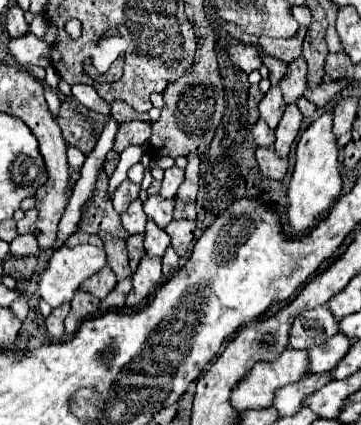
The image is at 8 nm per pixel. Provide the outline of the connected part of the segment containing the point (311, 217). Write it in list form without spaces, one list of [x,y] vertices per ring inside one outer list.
[[[324,112],[316,118],[300,136],[296,146],[296,164],[292,182],[288,186],[288,220],[292,226],[294,236],[304,236],[314,220],[332,206],[332,202],[340,196],[342,190],[342,176],[340,176],[340,162],[338,162],[338,144],[336,136],[332,134],[332,112]]]

